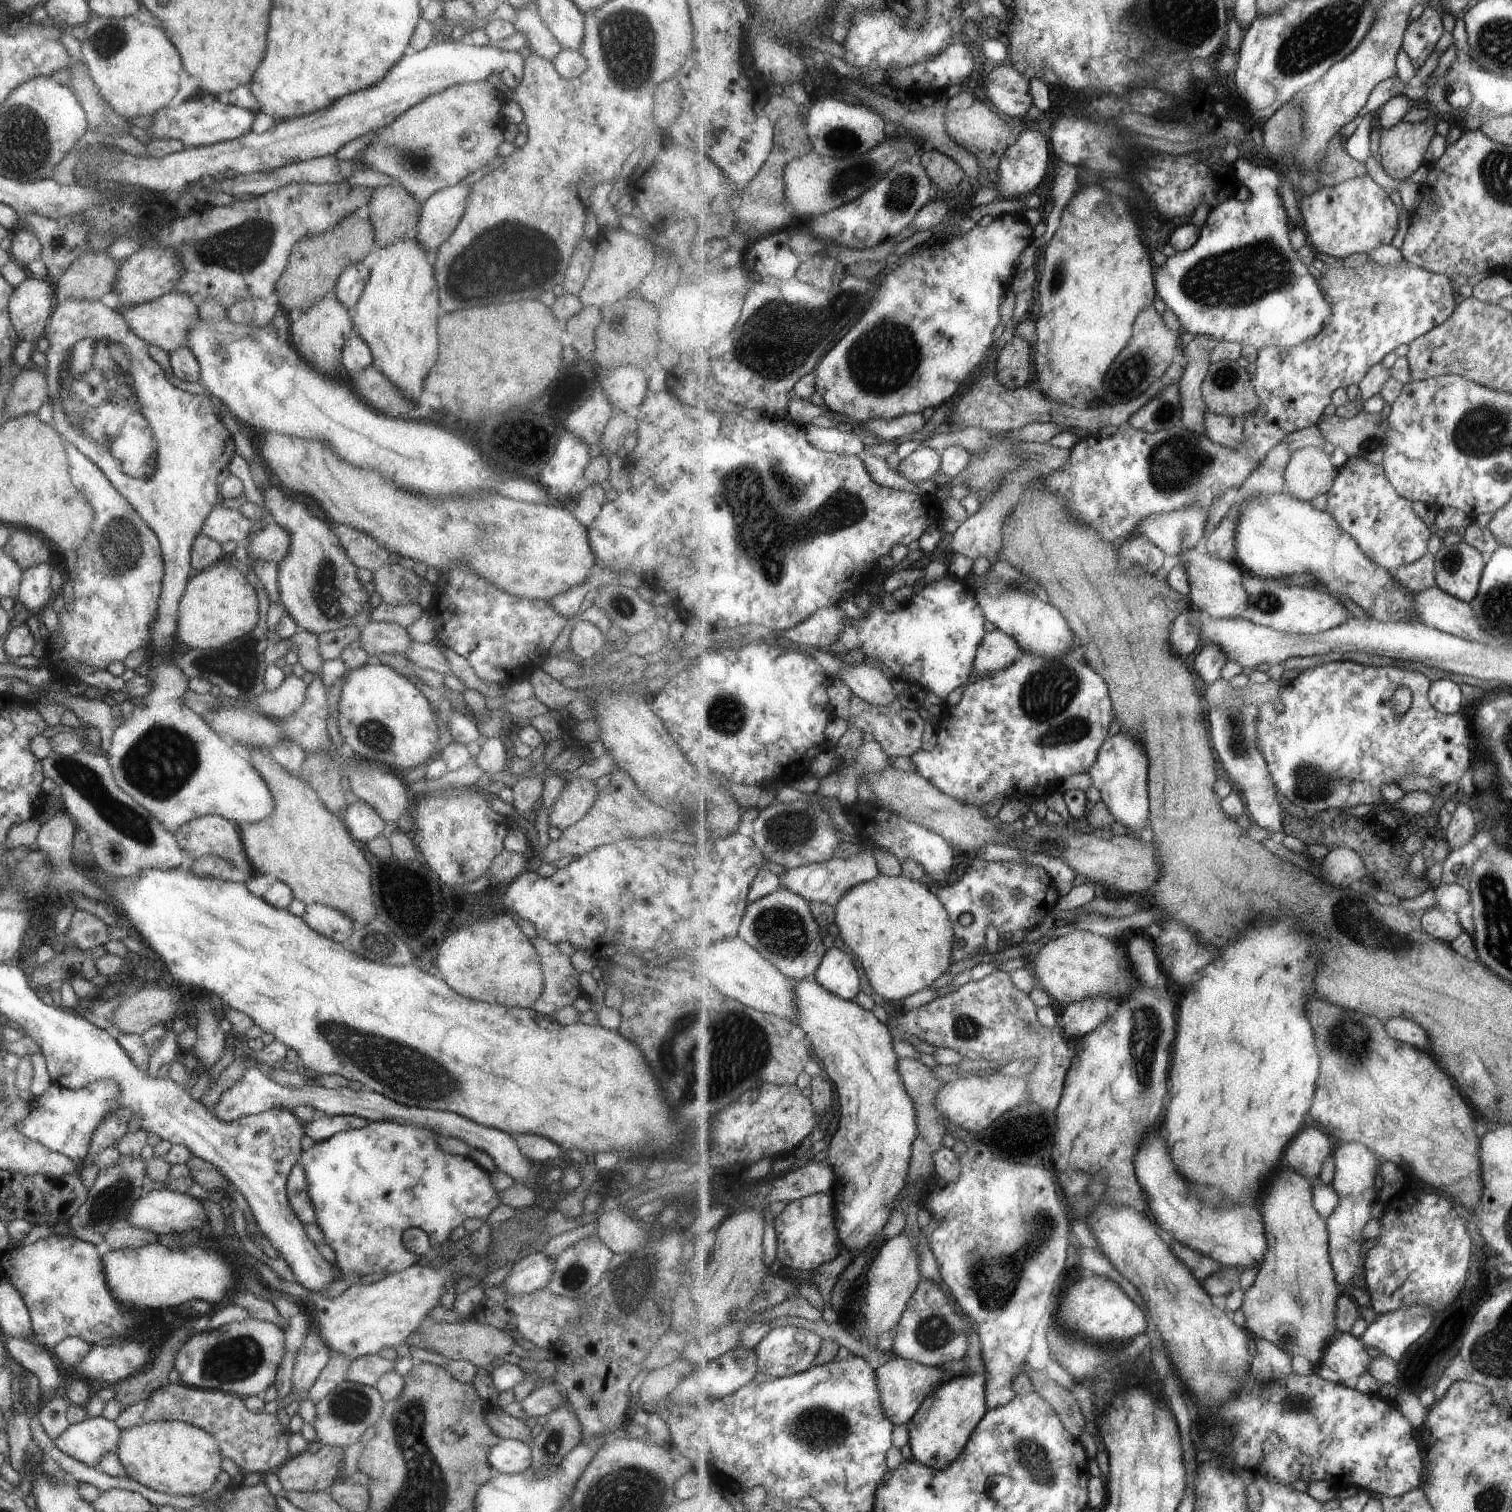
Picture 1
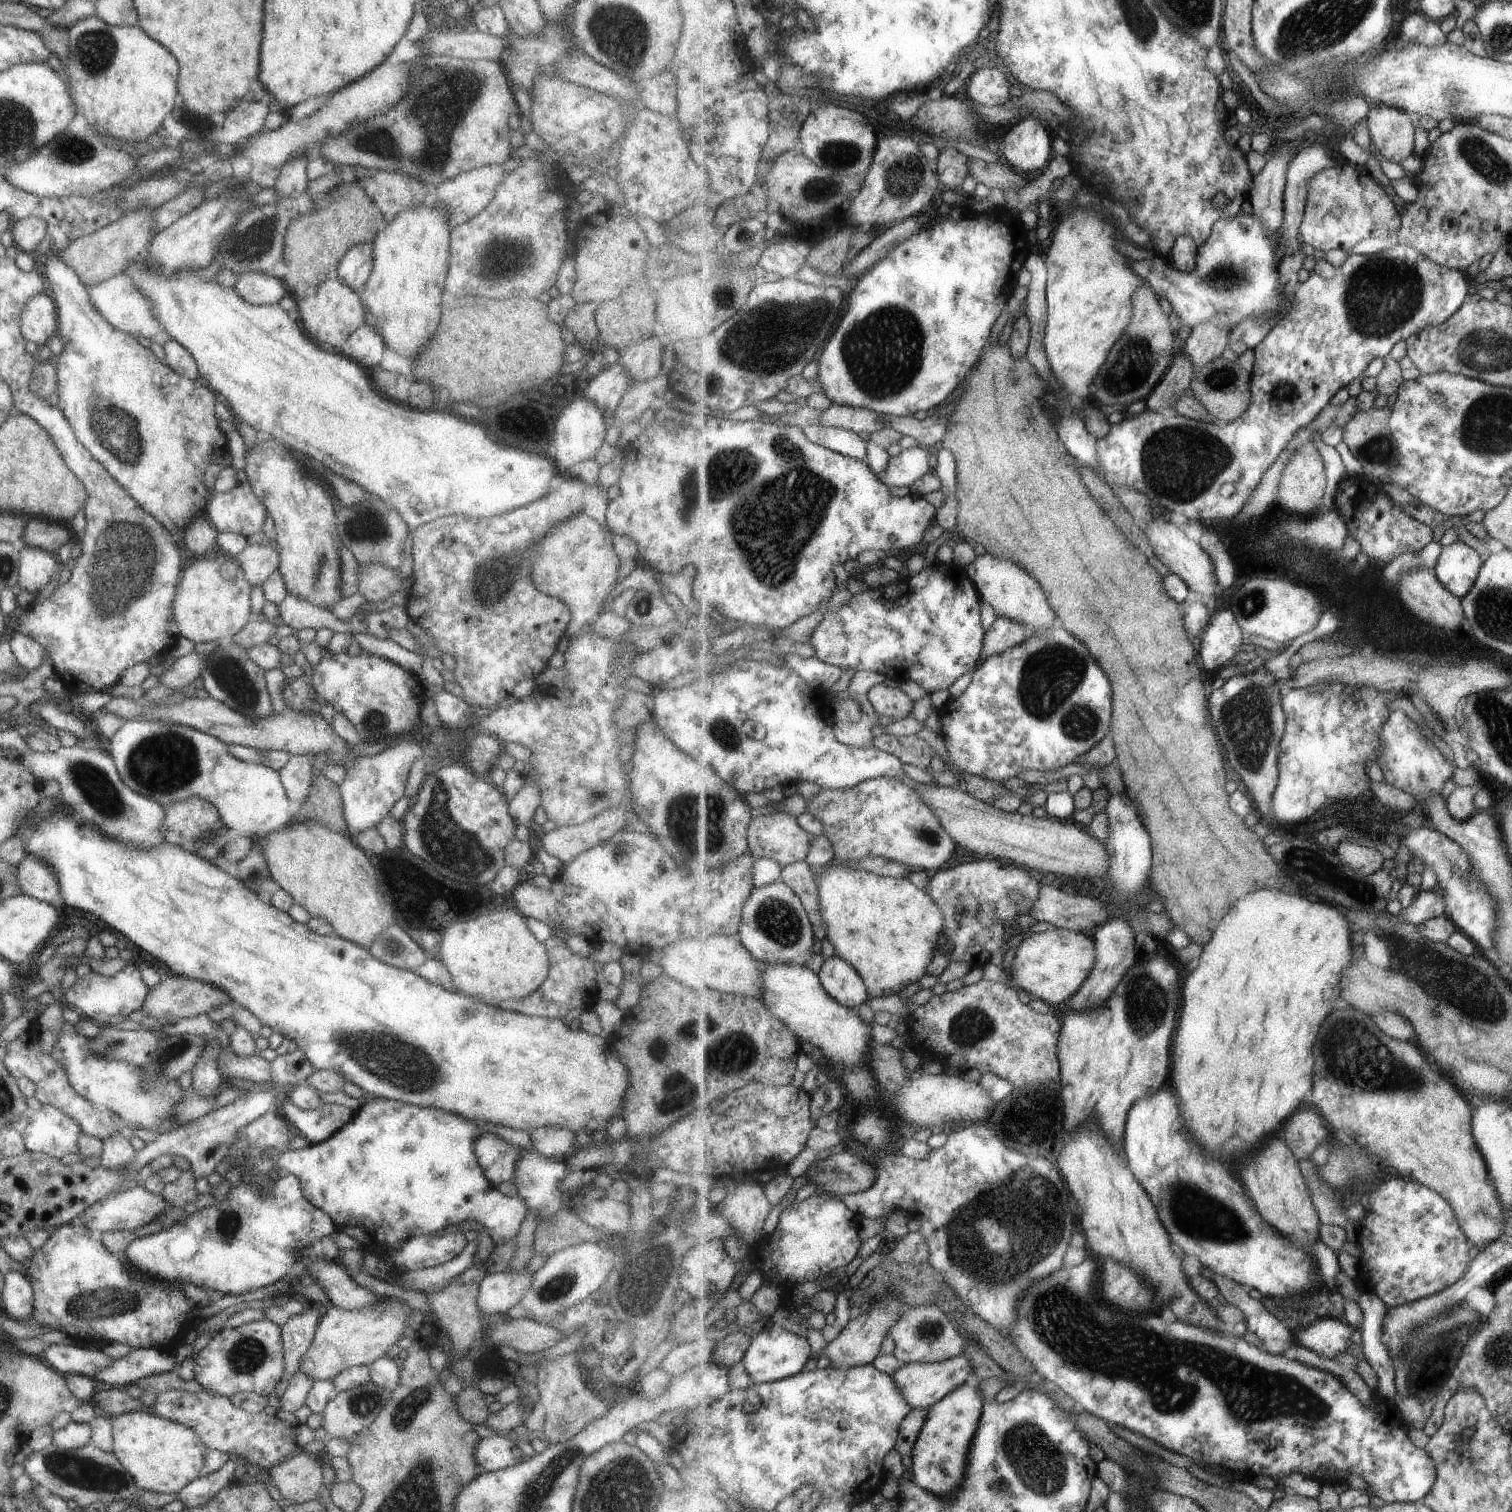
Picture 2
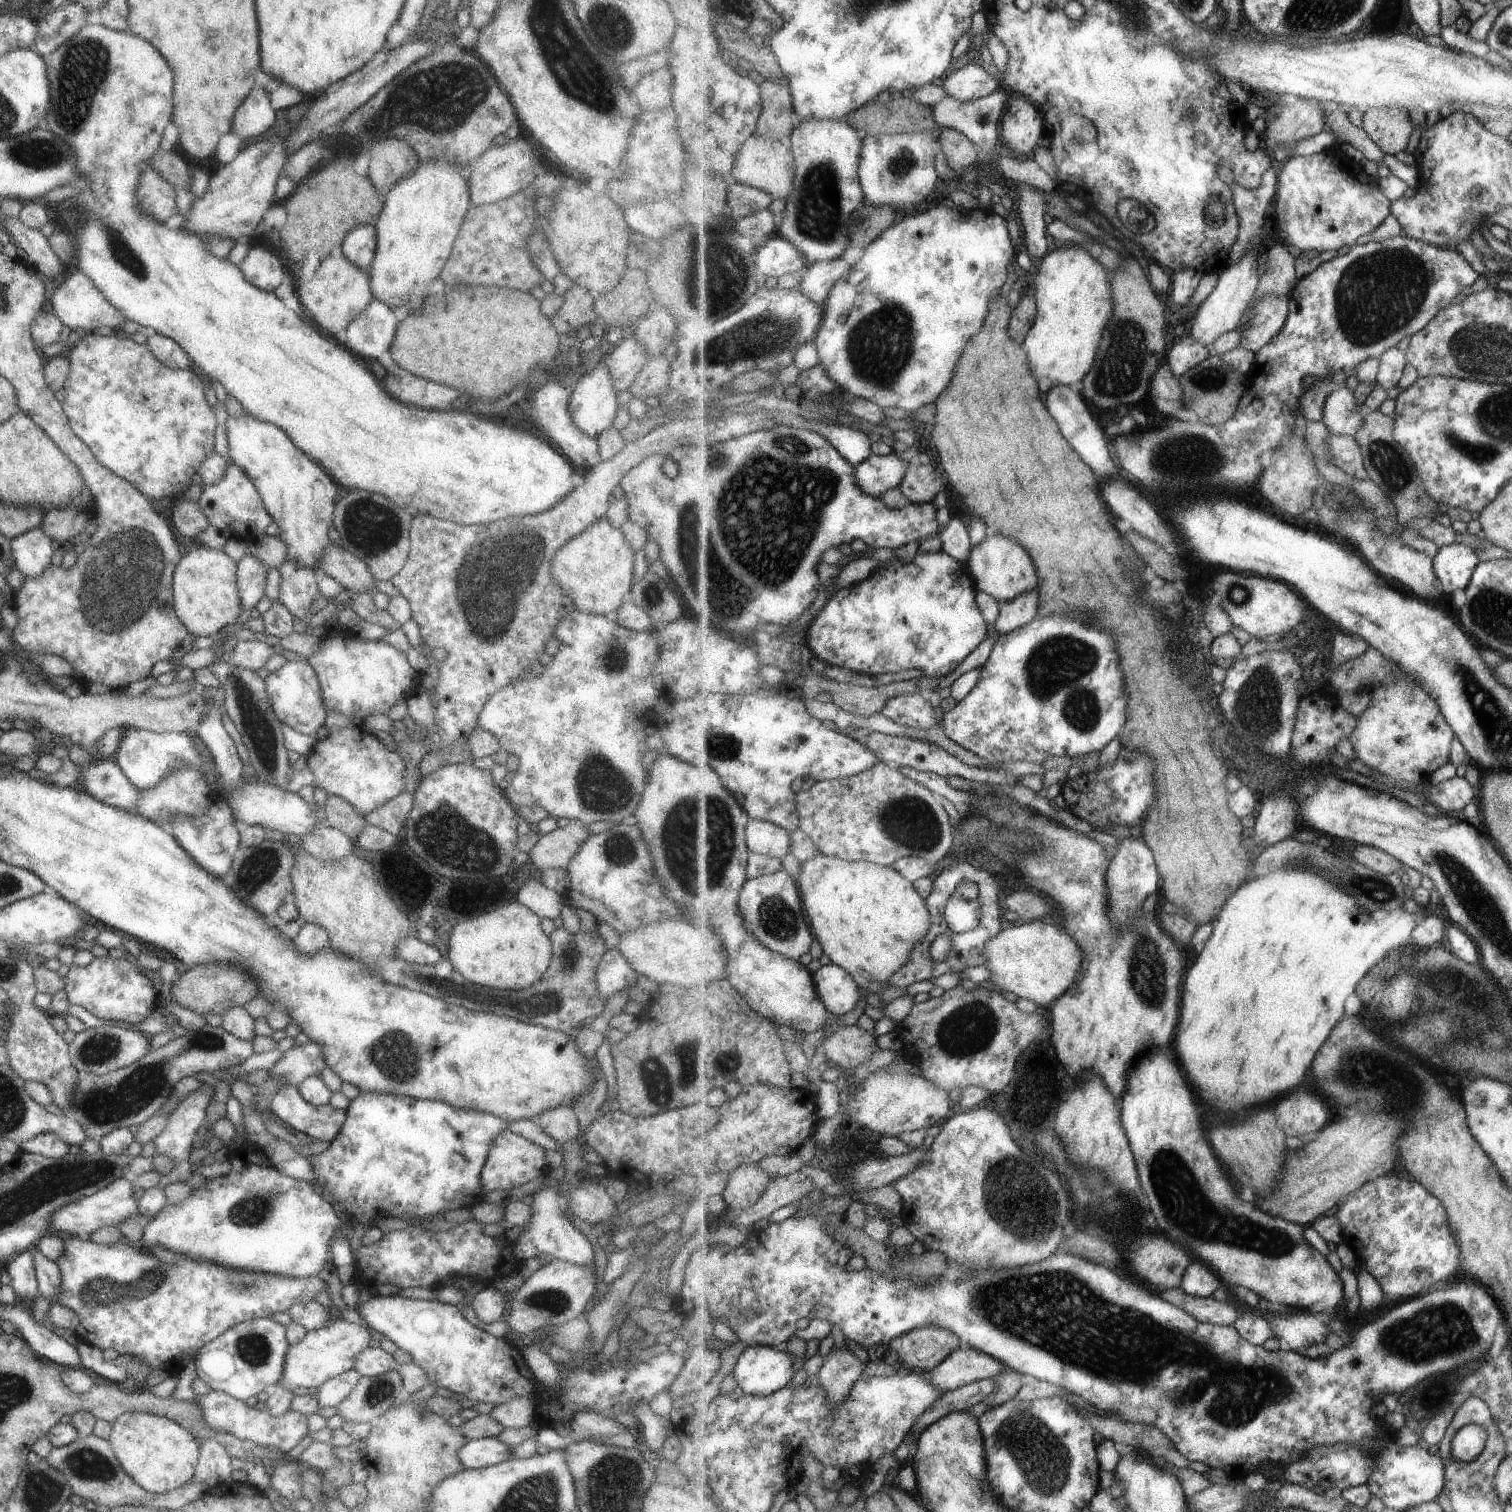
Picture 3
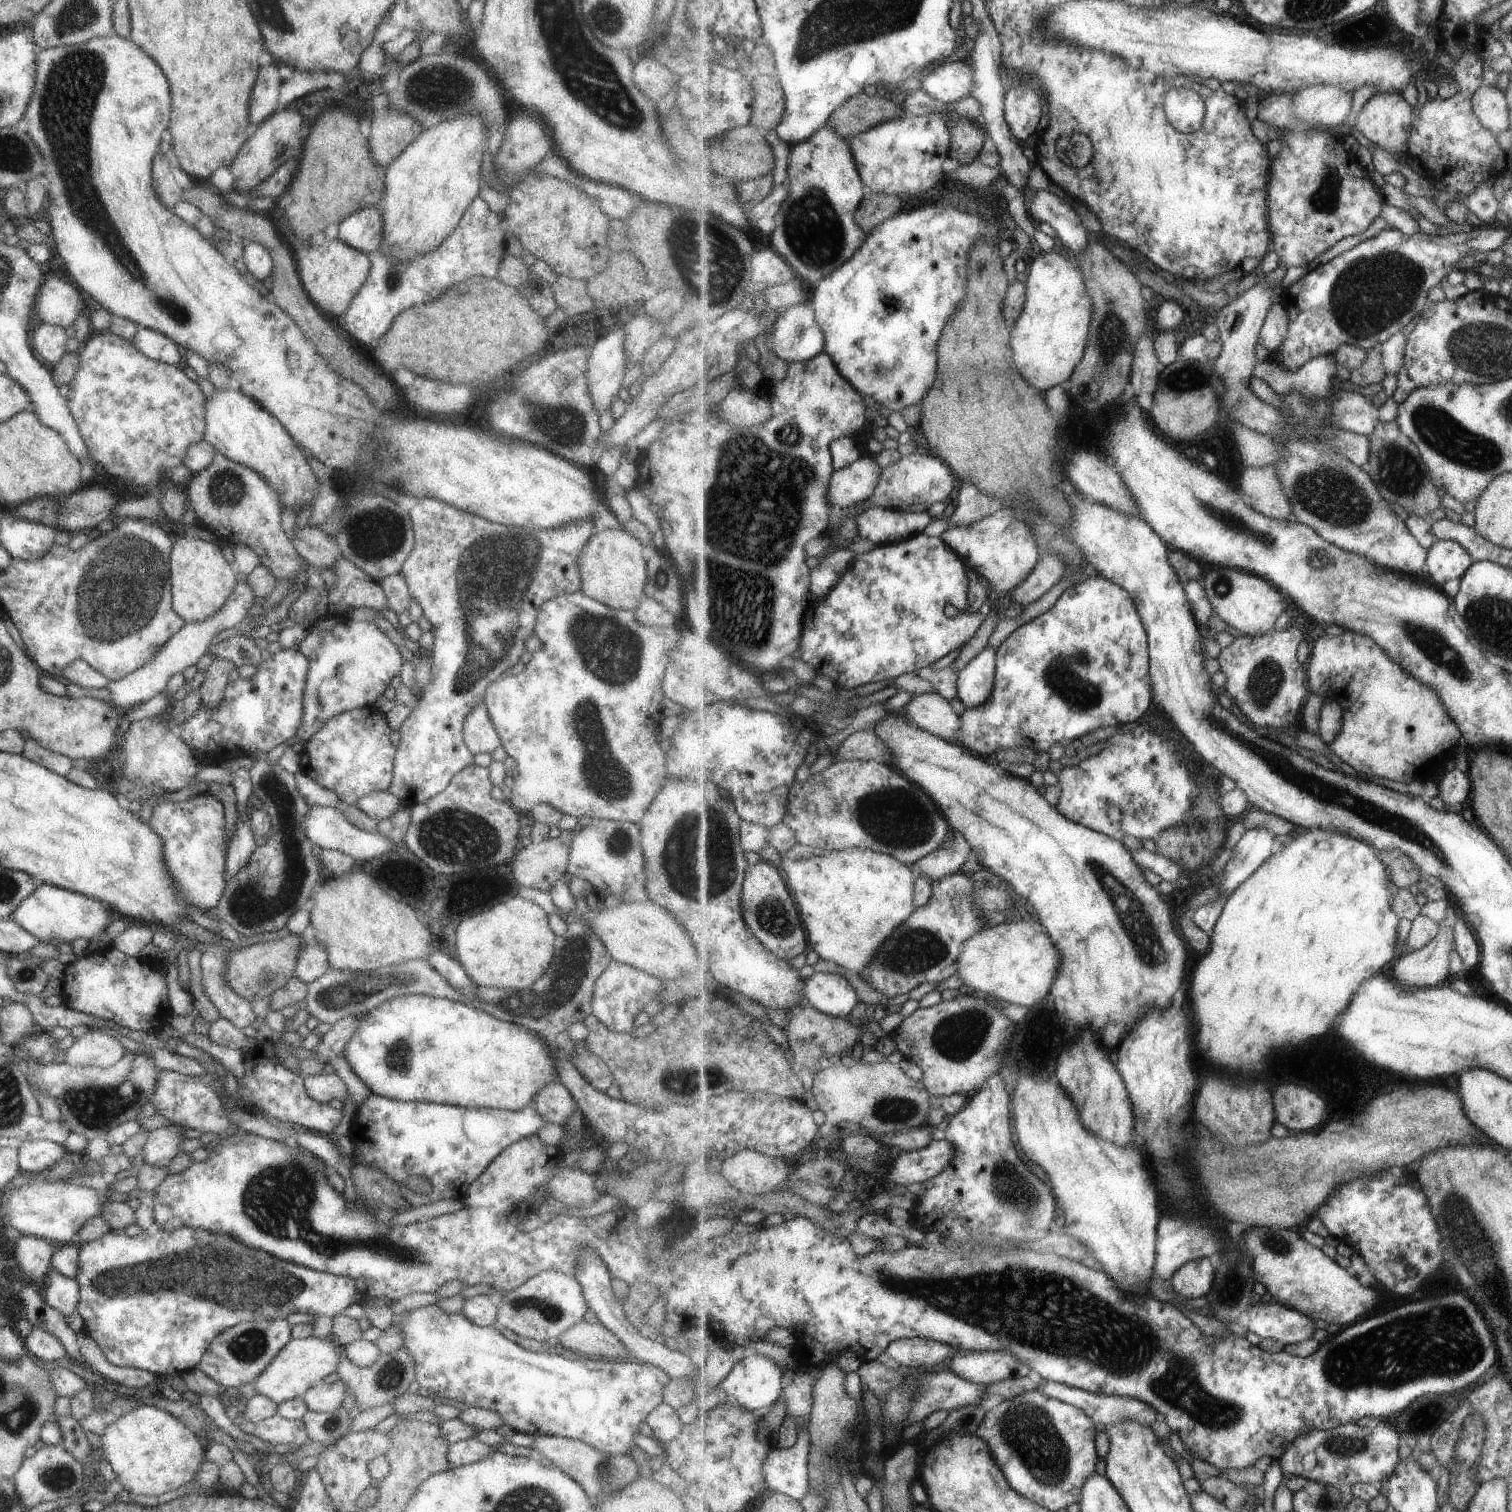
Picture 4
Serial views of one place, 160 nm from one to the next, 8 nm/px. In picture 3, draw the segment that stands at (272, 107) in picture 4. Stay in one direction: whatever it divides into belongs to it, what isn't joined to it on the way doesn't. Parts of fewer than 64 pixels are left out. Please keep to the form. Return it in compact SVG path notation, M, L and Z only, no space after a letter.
M253 88L243 104L235 109L230 131L243 140L257 138L265 130L269 130L275 122L275 111L270 107L268 94L262 88Z

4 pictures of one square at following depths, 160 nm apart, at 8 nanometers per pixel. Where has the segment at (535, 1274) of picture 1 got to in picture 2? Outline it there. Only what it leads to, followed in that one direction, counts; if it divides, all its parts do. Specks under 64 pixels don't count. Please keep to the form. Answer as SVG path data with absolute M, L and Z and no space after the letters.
M507 1268L500 1273L485 1273L478 1284L476 1307L485 1314L504 1314L528 1291L532 1274L524 1269Z

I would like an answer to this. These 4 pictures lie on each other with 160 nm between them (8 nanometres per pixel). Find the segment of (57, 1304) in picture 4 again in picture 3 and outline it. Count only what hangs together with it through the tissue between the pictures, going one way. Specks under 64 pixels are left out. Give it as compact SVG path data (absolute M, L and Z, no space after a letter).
M37 1249L32 1250L32 1267L36 1278L36 1291L50 1304L54 1300L60 1289L60 1274L57 1265L48 1258L45 1258Z

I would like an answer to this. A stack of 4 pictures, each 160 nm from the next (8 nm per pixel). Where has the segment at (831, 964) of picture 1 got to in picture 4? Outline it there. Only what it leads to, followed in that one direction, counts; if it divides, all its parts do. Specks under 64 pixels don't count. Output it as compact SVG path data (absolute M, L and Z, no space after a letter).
M818 972L804 980L805 1002L837 1018L849 1018L859 1004L851 982L839 974Z

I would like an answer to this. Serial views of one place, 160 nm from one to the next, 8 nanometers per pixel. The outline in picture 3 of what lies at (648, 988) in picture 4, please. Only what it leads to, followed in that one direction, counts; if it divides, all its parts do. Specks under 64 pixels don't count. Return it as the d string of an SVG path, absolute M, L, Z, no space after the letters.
M607 949L598 960L594 981L598 995L604 1002L611 995L627 992L635 986L635 972L617 949Z

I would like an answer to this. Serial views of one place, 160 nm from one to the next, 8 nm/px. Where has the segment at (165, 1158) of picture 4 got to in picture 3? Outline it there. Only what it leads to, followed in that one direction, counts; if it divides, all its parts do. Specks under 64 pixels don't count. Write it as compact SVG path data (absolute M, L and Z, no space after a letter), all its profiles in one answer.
M207 1084L189 1092L185 1098L175 1106L175 1109L168 1114L165 1128L153 1138L154 1152L172 1158L177 1170L177 1182L184 1182L195 1170L188 1160L188 1154L196 1147L195 1132L205 1122L205 1108L209 1101L214 1098L213 1093L209 1094Z

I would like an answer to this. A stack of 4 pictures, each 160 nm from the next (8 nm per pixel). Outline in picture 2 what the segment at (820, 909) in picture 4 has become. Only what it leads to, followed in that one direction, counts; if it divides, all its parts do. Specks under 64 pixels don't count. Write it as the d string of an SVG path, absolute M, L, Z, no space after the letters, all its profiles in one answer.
M843 865L826 866L828 869L824 872L822 878L817 881L820 892L820 907L823 913L824 921L827 923L828 940L835 948L835 954L847 959L849 964L852 964L863 977L870 998L877 996L887 996L889 994L900 994L901 990L905 990L909 985L919 982L923 976L929 975L930 964L934 961L936 951L940 947L940 936L945 930L945 919L941 907L933 900L930 894L927 894L925 889L919 888L918 885L913 884L909 877L895 878L882 877L875 873L868 873L865 871L858 871L851 867L844 867Z

